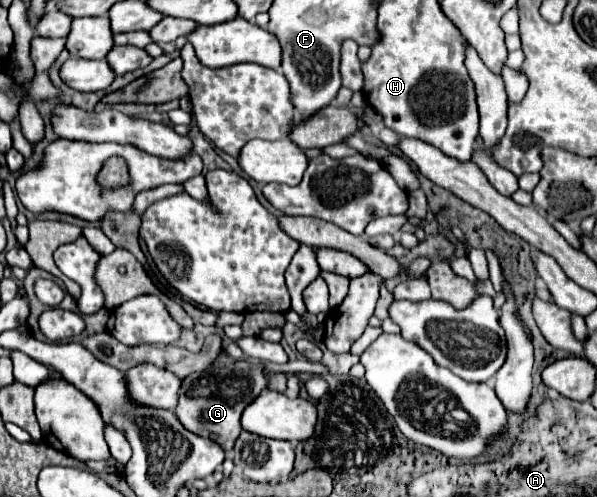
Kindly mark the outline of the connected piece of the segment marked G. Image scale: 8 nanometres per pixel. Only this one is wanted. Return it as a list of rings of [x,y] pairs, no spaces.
[[[236,361],[230,365],[220,363],[218,367],[210,367],[206,371],[198,371],[182,379],[180,399],[174,413],[188,431],[194,431],[200,437],[216,435],[216,443],[224,451],[230,451],[242,431],[240,415],[244,407],[252,403],[252,399],[256,399],[264,387],[266,387],[264,363],[260,361]]]

